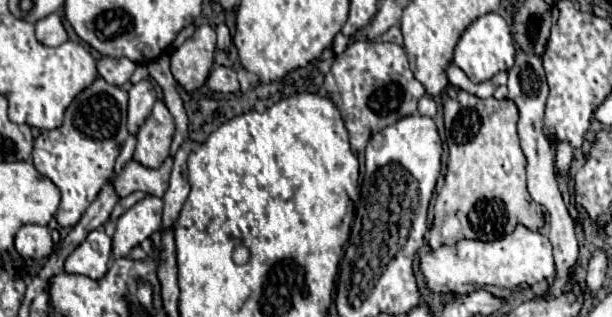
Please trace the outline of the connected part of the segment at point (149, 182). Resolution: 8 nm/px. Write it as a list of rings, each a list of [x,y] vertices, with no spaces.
[[[171,158],[165,160],[161,168],[145,168],[143,164],[137,164],[135,160],[131,160],[115,176],[115,188],[119,198],[129,196],[131,192],[137,192],[137,190],[143,190],[147,194],[161,198],[169,186],[169,176],[171,176]]]

